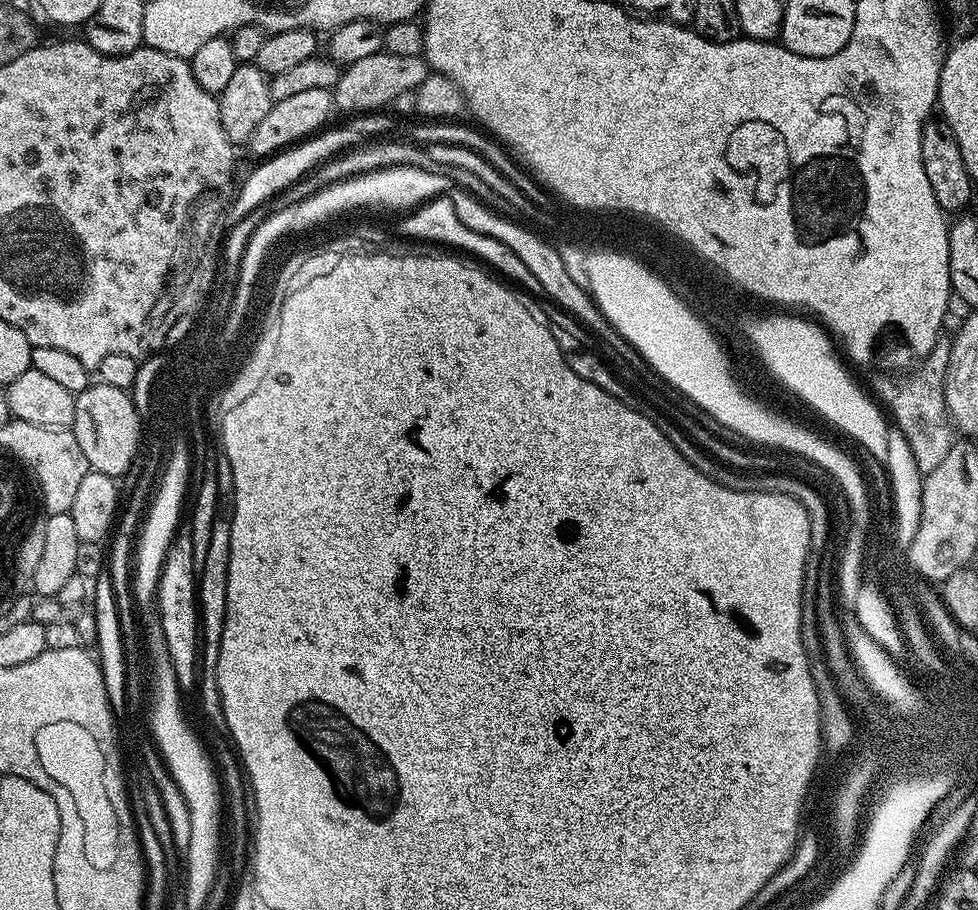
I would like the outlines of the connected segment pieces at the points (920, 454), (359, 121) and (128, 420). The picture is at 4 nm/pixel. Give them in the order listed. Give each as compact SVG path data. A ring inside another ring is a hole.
M937 343L936 349L919 365L920 372L913 371L911 373L913 376L909 380L904 380L901 384L894 385L893 388L882 389L881 397L879 396L895 431L897 428L904 435L905 442L908 443L908 452L912 455L911 463L921 474L926 474L930 470L938 470L938 465L946 459L946 454L950 454L950 446L954 443L954 435L952 436L954 425L948 415L944 397L948 353L947 343Z
M386 112L363 113L349 117L348 122L336 126L329 127L318 132L316 135L301 141L300 143L291 145L282 151L275 153L268 159L261 161L260 166L256 167L248 176L248 178L239 185L238 193L242 195L240 202L236 204L234 210L234 218L241 220L246 214L260 205L262 198L266 194L278 193L282 191L286 185L290 185L300 177L300 170L295 166L302 166L301 168L315 167L325 157L327 152L337 152L344 148L359 147L363 143L369 143L374 139L389 135L392 128L393 117Z
M99 382L89 383L86 390L75 393L74 422L71 432L78 438L78 446L82 446L82 454L86 454L86 462L91 471L123 478L131 470L137 459L132 453L135 447L138 422L142 412L136 409L128 392L118 390L118 386L106 386Z

